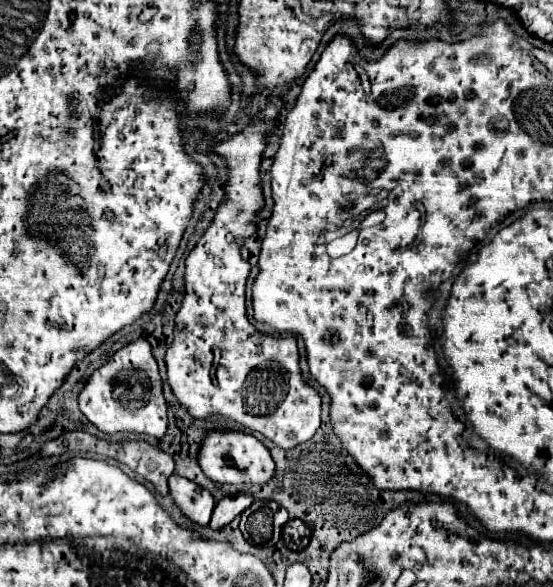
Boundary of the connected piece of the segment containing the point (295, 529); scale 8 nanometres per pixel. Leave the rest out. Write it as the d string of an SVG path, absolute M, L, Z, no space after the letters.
M291 519L285 525L283 541L291 551L303 551L303 547L309 545L309 539L311 539L309 527L305 527L305 523L301 523L299 519Z

